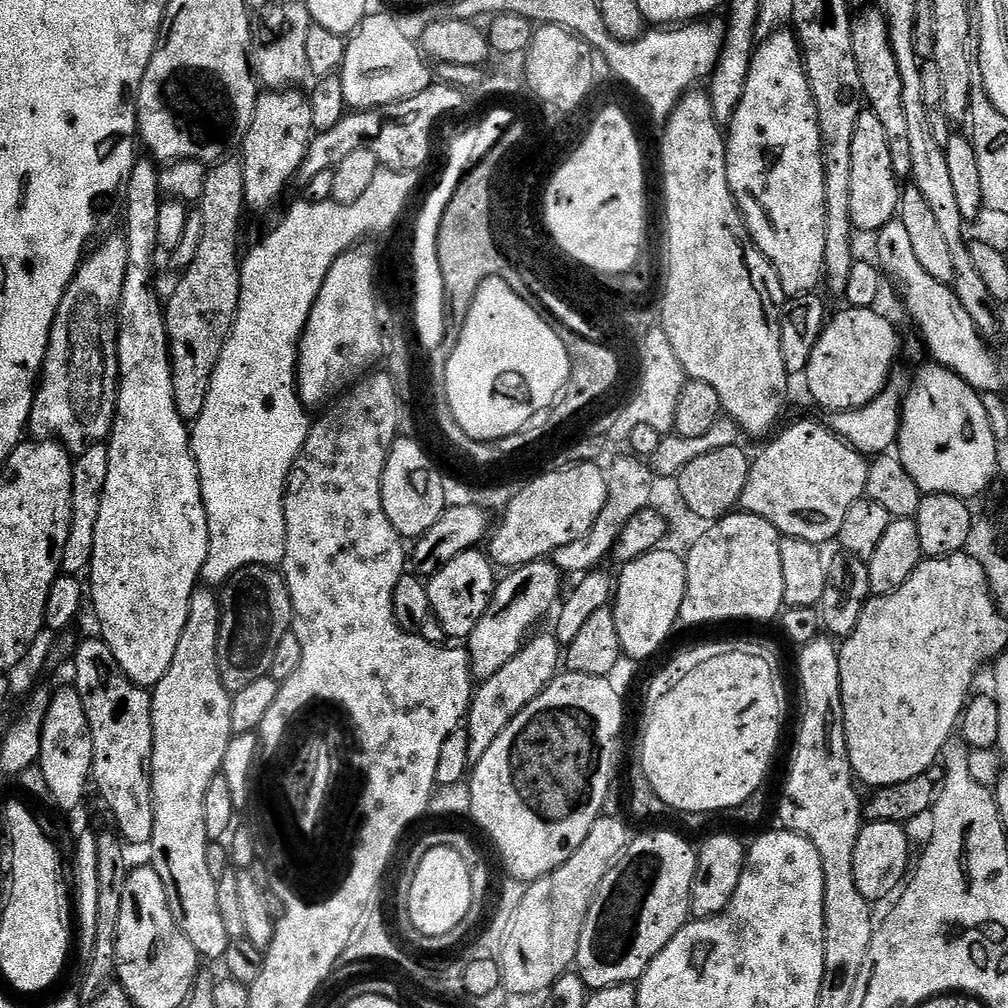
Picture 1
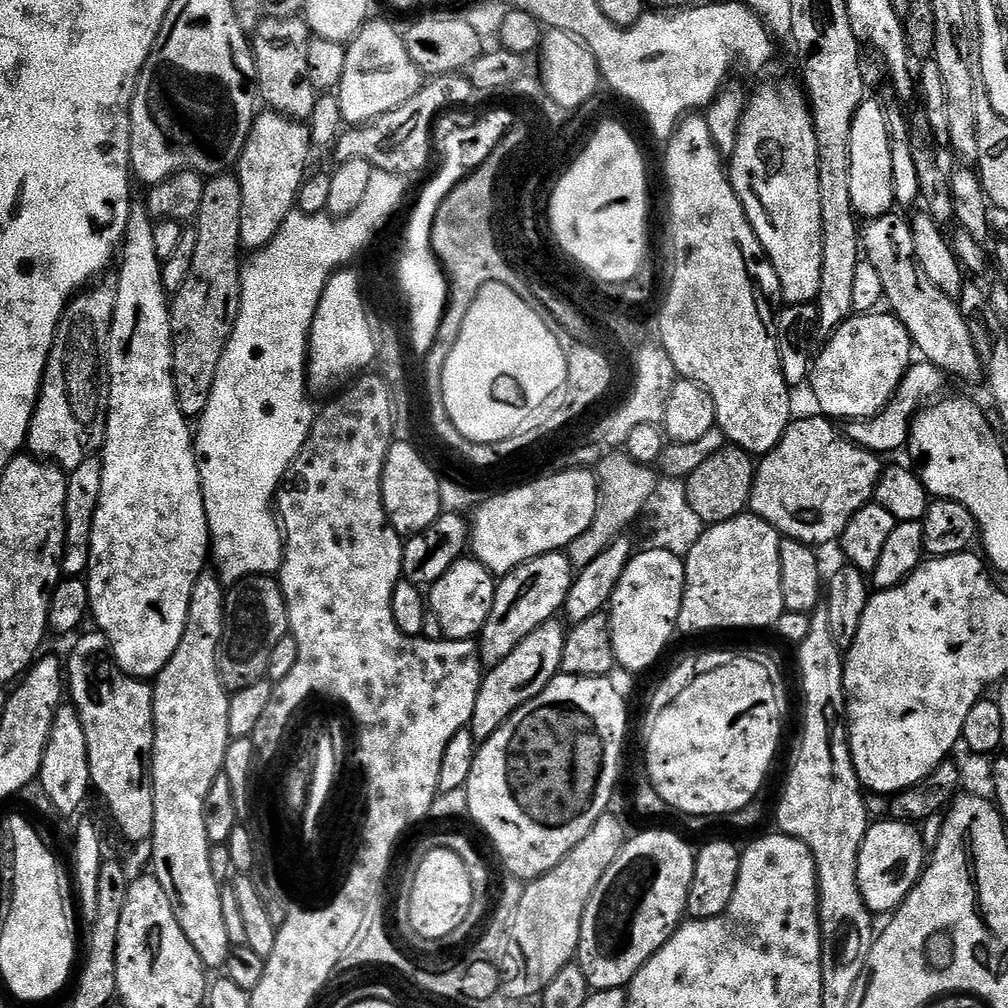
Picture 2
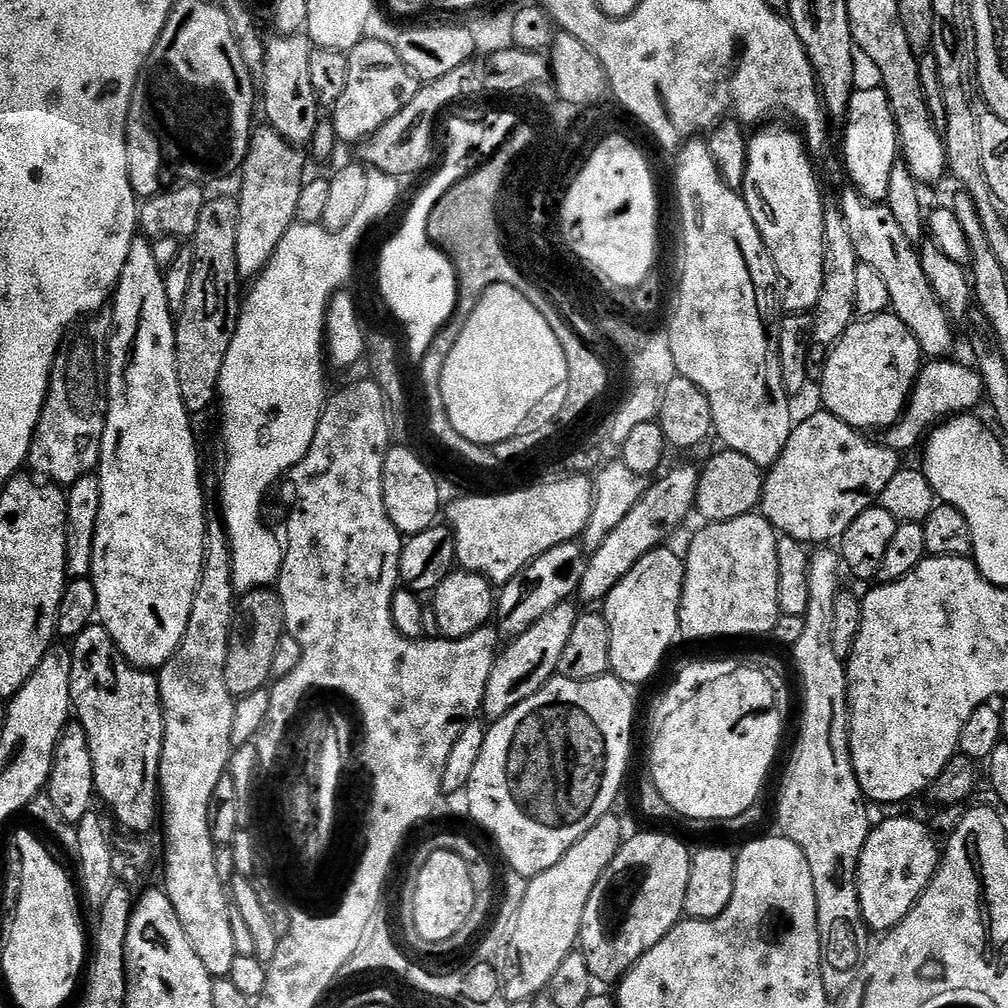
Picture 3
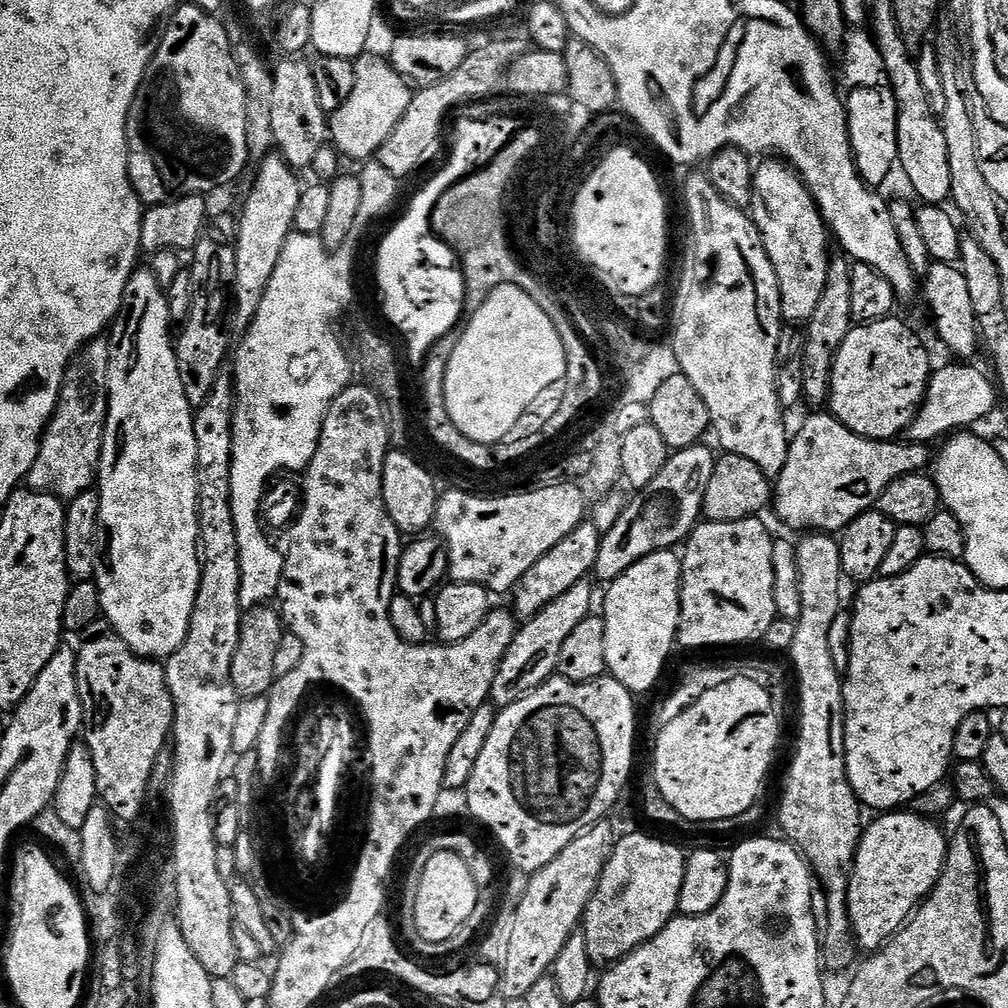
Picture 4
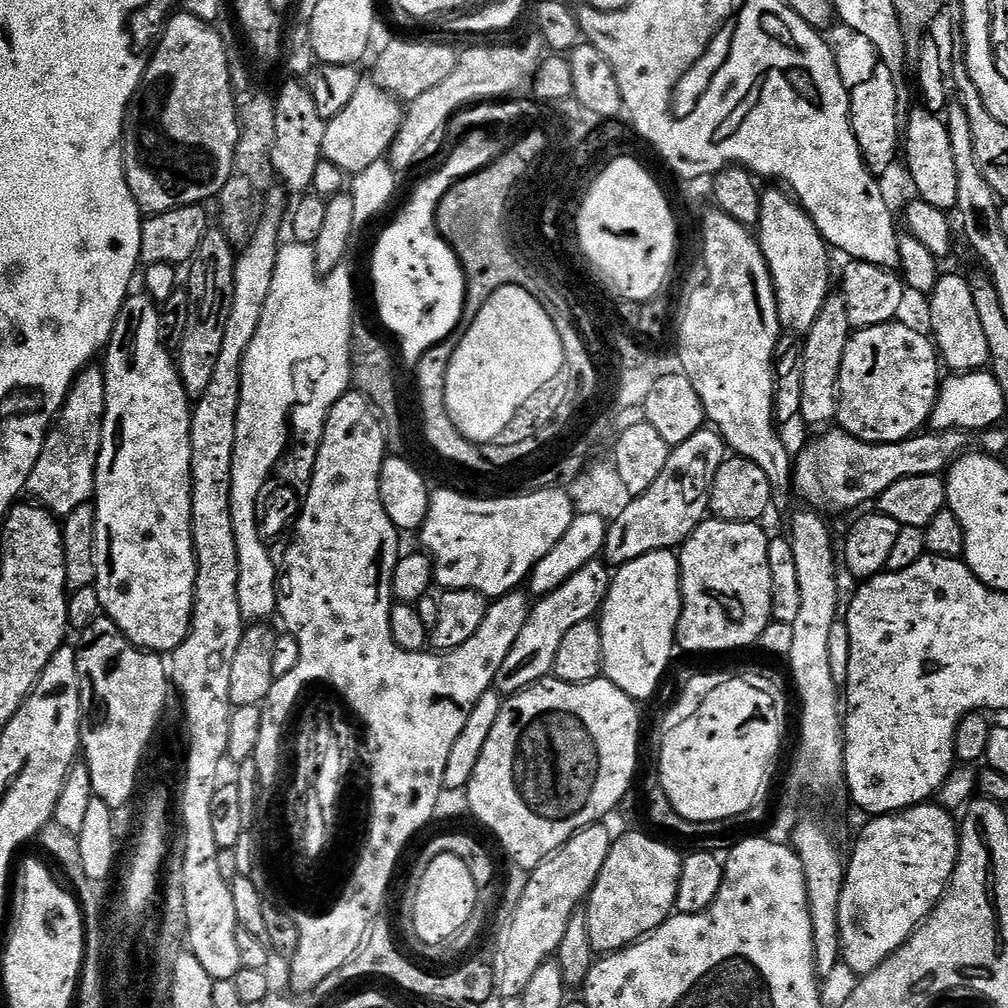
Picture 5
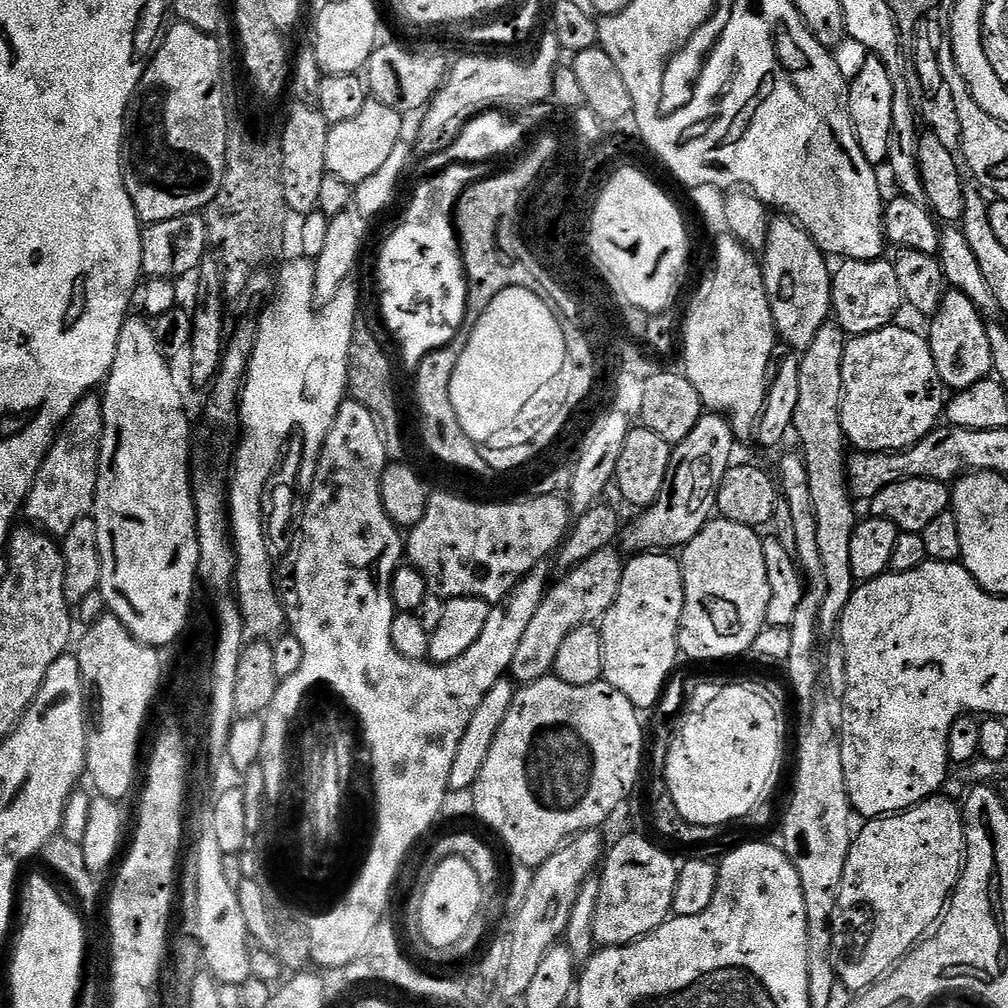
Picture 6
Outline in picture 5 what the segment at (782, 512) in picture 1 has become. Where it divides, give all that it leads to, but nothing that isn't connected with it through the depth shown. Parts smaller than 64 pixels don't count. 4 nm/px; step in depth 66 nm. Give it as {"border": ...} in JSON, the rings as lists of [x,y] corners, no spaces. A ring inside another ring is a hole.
{"border":[[[843,430],[809,439],[808,445],[794,460],[792,483],[795,491],[805,496],[807,503],[821,513],[848,512],[851,508],[871,505],[898,478],[939,476],[959,460],[969,447],[969,437],[963,431],[937,432],[924,430],[897,444],[867,444]]]}

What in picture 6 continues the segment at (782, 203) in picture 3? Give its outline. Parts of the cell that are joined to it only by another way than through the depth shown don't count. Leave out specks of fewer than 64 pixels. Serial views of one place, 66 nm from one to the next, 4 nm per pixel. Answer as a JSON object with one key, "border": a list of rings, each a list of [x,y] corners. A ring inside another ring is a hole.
{"border":[[[780,214],[777,217],[772,220],[768,241],[762,253],[764,285],[770,310],[774,314],[777,337],[783,343],[785,340],[789,349],[803,350],[810,347],[822,326],[829,323],[832,272],[828,268],[829,261],[825,252],[814,242],[811,234],[791,216]]]}

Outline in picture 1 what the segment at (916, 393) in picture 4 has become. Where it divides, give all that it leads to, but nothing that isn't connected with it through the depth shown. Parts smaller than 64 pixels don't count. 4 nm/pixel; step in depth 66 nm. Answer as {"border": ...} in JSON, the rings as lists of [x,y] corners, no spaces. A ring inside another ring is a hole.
{"border":[[[875,307],[841,308],[833,320],[831,317],[825,323],[824,333],[818,338],[804,371],[812,404],[825,408],[828,414],[854,410],[875,398],[892,375],[892,363],[900,348],[900,336],[895,326],[882,313],[876,312]]]}

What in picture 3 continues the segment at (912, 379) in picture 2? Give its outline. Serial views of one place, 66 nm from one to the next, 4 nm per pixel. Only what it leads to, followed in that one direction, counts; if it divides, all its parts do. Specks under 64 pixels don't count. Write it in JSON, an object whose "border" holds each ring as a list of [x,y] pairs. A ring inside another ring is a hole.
{"border":[[[932,358],[921,367],[916,384],[912,387],[904,411],[886,430],[886,443],[890,450],[907,454],[911,448],[919,449],[922,441],[937,422],[943,422],[957,414],[968,414],[976,403],[985,399],[984,383],[975,367],[955,364],[952,358]]]}

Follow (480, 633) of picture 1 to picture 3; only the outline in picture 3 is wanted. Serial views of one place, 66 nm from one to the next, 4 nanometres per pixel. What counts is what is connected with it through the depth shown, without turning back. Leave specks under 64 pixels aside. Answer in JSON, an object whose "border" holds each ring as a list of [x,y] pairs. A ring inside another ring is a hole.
{"border":[[[579,543],[559,544],[510,578],[510,582],[499,589],[494,604],[494,620],[499,631],[508,638],[521,636],[530,630],[530,626],[534,626],[534,622],[538,622],[542,614],[571,599],[579,591],[588,559],[585,549]]]}

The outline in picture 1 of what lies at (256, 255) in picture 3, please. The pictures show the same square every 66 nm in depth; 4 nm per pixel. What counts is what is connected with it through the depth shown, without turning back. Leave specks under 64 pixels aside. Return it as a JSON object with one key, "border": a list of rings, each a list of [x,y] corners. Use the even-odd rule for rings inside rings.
{"border":[[[264,90],[257,95],[254,114],[246,130],[238,159],[242,166],[244,202],[249,209],[264,212],[276,204],[284,187],[299,171],[314,135],[308,96],[300,90]]]}

